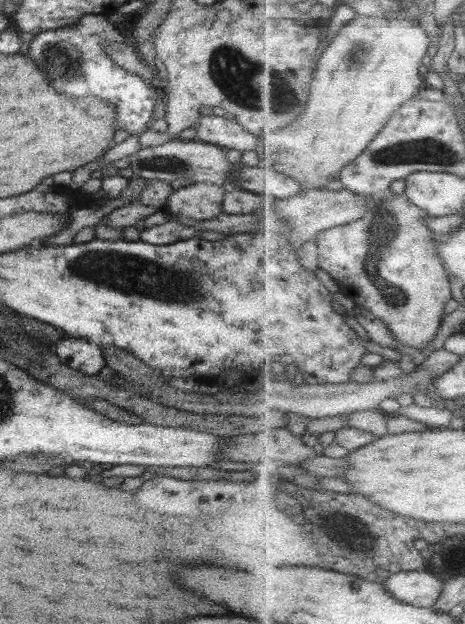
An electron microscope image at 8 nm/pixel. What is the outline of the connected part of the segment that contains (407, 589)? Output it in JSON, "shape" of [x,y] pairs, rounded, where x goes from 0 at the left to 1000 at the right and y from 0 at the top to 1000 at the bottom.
{"shape":[[[920,910],[916,915],[865,915],[843,920],[834,929],[826,929],[839,950],[847,950],[856,960],[877,968],[901,973],[933,973],[951,958],[959,944],[955,929],[946,929],[933,917]]]}

